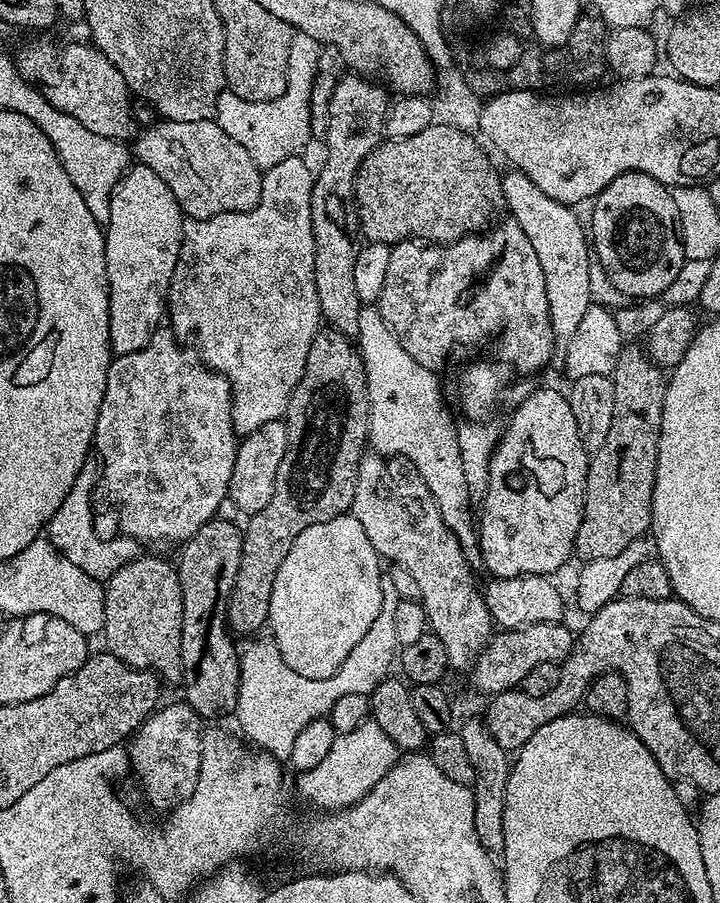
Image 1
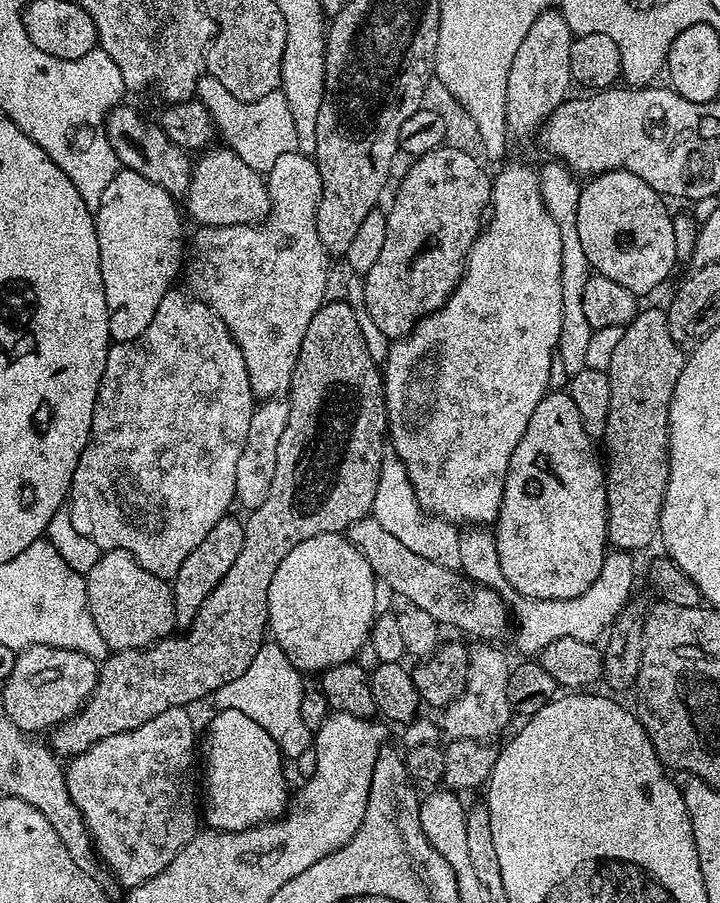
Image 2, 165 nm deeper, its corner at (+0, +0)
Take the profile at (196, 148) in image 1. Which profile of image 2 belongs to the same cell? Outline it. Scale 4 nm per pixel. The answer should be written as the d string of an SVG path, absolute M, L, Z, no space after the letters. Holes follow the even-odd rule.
M231 147L228 148L207 149L199 155L201 156L200 160L193 163L191 180L184 195L184 208L189 219L191 221L193 219L196 221L194 223L201 227L247 222L249 219L258 218L258 214L267 208L267 193L263 175L255 165L249 164L239 152Z

